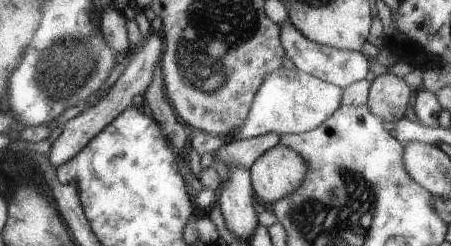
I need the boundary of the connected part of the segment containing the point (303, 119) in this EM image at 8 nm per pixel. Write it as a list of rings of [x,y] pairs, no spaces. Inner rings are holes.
[[[278,68],[276,72],[270,72],[258,89],[254,97],[253,106],[249,110],[246,122],[238,130],[233,131],[227,137],[220,137],[199,131],[190,140],[192,146],[199,155],[216,152],[220,146],[246,138],[259,137],[265,134],[289,135],[305,133],[318,128],[329,119],[342,105],[344,89],[335,84],[324,82],[311,74],[302,72],[298,68]]]

